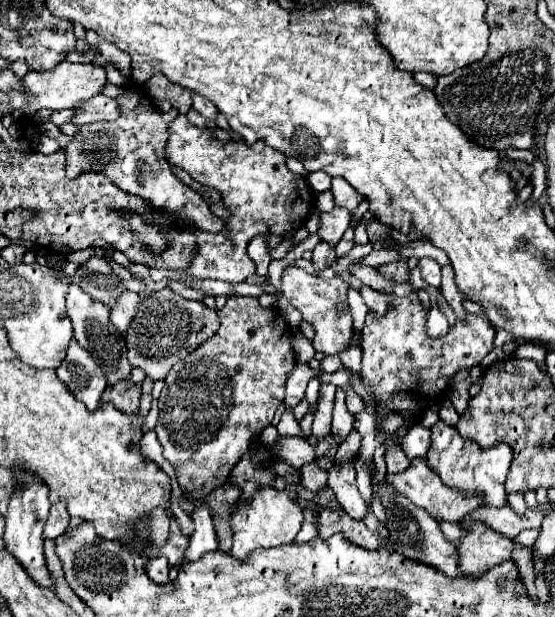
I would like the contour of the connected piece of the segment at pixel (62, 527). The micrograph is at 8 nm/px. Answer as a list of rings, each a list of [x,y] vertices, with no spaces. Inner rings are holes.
[[[65,504],[61,508],[51,508],[49,518],[45,522],[43,538],[57,538],[57,536],[65,534],[67,528],[69,528],[69,512],[67,512]]]

